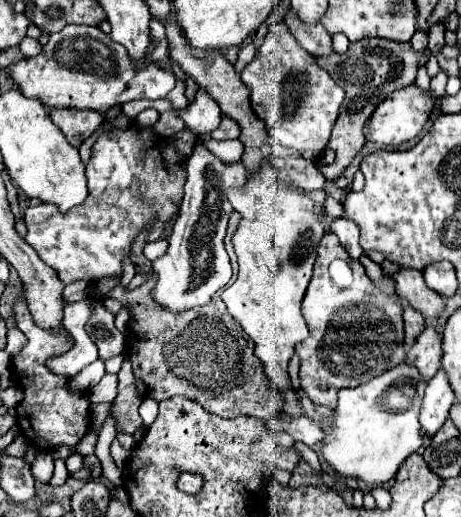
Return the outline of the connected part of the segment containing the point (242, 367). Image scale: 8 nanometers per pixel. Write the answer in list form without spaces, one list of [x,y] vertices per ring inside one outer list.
[[[151,275],[149,281],[137,289],[125,291],[117,285],[105,295],[123,303],[129,311],[131,319],[127,327],[131,336],[125,337],[125,349],[139,395],[155,401],[185,395],[209,413],[225,419],[251,415],[265,421],[281,409],[283,399],[271,389],[263,363],[255,357],[255,343],[227,313],[221,297],[215,295],[209,305],[185,313],[165,313],[165,309],[157,309],[153,297],[149,297],[153,281],[157,279]]]

